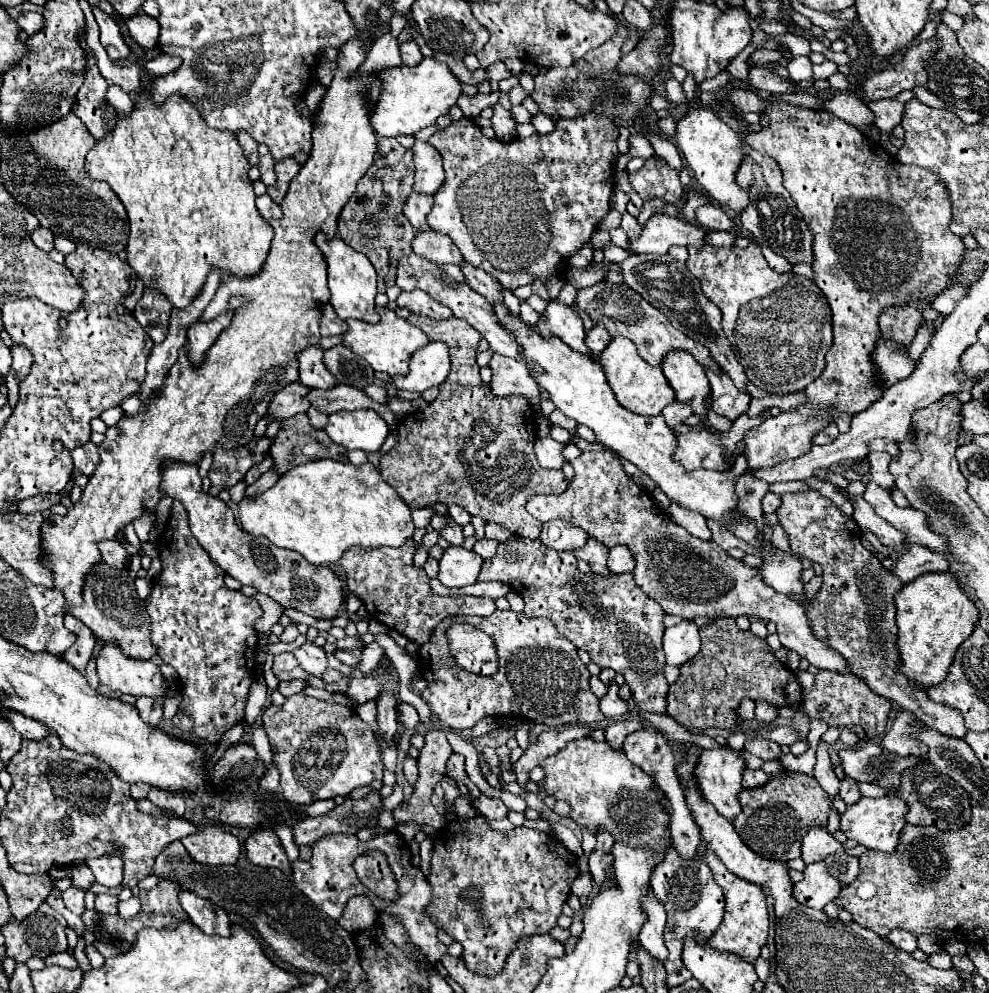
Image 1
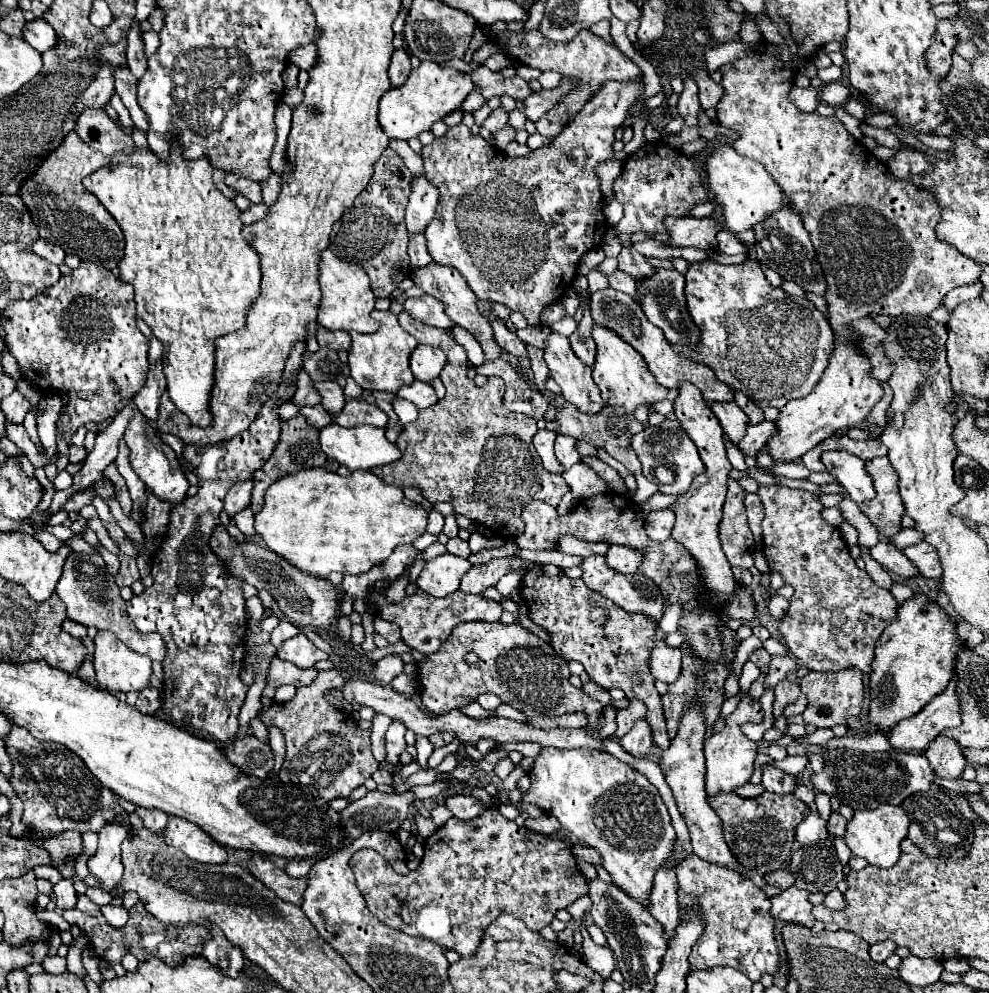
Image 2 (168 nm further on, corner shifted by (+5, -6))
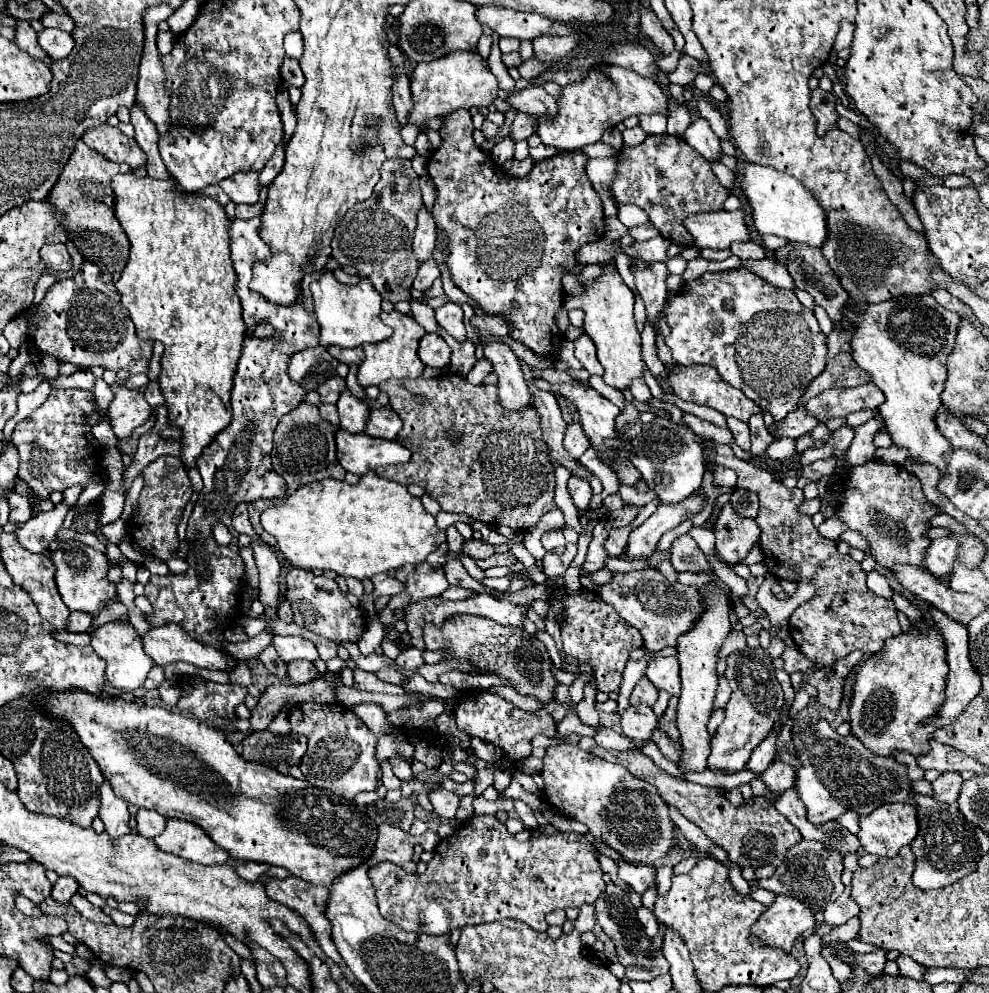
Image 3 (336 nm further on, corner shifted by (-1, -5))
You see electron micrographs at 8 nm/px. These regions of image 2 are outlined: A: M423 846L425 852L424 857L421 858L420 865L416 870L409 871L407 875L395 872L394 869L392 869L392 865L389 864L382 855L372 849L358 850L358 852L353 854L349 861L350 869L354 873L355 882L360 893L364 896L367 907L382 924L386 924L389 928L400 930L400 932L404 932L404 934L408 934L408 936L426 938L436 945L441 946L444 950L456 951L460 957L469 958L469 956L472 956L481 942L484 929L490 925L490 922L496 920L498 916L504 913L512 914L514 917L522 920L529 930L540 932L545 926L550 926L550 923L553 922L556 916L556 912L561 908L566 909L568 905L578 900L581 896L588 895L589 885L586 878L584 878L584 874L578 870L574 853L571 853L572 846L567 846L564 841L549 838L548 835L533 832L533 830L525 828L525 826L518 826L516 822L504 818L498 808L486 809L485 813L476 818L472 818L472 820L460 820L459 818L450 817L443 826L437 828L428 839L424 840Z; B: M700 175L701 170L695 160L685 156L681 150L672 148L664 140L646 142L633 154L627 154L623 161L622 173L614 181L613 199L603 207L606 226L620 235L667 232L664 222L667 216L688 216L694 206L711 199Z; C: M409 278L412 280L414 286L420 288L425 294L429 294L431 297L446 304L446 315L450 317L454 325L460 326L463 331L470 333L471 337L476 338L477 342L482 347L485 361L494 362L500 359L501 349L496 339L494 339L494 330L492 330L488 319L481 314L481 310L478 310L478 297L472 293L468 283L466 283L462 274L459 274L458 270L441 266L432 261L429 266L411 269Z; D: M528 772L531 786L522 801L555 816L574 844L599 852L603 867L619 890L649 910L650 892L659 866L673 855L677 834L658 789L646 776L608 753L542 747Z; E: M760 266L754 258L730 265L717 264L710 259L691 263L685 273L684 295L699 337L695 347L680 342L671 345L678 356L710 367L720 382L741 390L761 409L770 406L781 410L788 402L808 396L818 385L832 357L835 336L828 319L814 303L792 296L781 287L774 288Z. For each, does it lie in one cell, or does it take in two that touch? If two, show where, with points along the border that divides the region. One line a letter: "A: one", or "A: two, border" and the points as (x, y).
A: one
B: two, border (613, 199), (623, 208), (623, 215), (617, 222), (609, 226)
C: one
D: one
E: one

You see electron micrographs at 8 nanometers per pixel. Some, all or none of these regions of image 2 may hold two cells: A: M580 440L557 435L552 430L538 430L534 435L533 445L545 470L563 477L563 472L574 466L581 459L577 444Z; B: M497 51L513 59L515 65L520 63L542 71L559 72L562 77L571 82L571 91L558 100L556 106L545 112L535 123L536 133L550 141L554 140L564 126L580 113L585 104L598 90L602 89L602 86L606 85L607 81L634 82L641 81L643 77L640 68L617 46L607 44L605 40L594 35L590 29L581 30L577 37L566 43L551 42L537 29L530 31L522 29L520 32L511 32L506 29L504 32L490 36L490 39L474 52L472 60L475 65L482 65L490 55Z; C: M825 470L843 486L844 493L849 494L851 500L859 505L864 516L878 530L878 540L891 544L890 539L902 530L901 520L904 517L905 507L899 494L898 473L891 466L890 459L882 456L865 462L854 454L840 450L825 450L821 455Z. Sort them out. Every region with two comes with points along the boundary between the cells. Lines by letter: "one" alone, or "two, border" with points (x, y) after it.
A: two, border (556, 434), (553, 445), (554, 455), (556, 460), (565, 469)
B: one
C: two, border (865, 462), (865, 471), (871, 479), (875, 494), (871, 499), (863, 501), (860, 505)

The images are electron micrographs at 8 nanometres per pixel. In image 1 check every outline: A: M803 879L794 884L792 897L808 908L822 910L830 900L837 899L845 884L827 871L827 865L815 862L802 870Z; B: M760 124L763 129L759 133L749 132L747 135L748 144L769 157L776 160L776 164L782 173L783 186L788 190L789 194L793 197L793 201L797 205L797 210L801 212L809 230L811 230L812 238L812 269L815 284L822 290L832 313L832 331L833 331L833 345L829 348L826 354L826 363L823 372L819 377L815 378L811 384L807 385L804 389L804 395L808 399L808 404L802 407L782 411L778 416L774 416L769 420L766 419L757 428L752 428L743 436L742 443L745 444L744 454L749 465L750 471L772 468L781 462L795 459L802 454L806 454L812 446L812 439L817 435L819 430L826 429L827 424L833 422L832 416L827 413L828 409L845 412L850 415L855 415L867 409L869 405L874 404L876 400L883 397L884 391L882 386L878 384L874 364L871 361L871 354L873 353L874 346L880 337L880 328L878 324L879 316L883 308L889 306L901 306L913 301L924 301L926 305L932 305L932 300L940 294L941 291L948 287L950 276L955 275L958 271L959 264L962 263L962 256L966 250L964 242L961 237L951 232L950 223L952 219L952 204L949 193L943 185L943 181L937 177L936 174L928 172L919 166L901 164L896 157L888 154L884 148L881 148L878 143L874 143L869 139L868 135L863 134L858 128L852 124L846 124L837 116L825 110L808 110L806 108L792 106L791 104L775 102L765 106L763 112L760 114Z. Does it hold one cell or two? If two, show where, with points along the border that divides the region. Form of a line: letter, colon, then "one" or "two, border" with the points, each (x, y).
A: one
B: one

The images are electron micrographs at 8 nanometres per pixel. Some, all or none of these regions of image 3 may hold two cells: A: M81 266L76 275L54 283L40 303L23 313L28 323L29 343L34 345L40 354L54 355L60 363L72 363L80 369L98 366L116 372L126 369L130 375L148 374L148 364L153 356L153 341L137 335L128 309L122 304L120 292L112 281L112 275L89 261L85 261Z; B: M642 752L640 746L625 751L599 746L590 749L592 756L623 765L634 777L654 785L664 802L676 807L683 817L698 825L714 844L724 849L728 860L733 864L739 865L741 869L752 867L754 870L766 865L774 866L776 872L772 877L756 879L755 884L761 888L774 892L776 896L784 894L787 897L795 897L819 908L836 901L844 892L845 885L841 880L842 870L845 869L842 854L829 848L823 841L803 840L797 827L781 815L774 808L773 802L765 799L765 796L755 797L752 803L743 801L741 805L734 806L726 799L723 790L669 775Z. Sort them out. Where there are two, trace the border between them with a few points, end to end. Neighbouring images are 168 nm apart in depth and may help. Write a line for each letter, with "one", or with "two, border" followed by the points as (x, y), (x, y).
A: one
B: two, border (802, 840), (798, 841), (785, 853), (782, 862), (776, 868)

